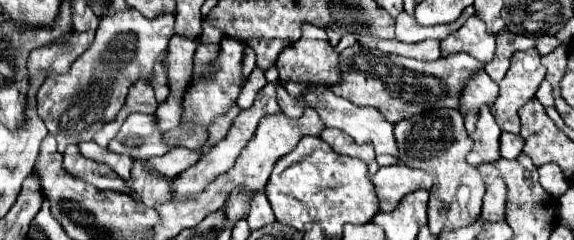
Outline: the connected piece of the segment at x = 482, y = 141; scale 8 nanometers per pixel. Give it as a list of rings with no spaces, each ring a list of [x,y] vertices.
[[[482,107],[482,109],[480,109],[478,123],[476,123],[476,131],[470,133],[470,137],[474,139],[476,147],[474,147],[474,151],[467,156],[466,159],[468,163],[479,166],[500,159],[500,151],[498,151],[500,133],[502,133],[502,131],[500,131],[500,127],[496,125],[490,109],[488,109],[488,107]]]

